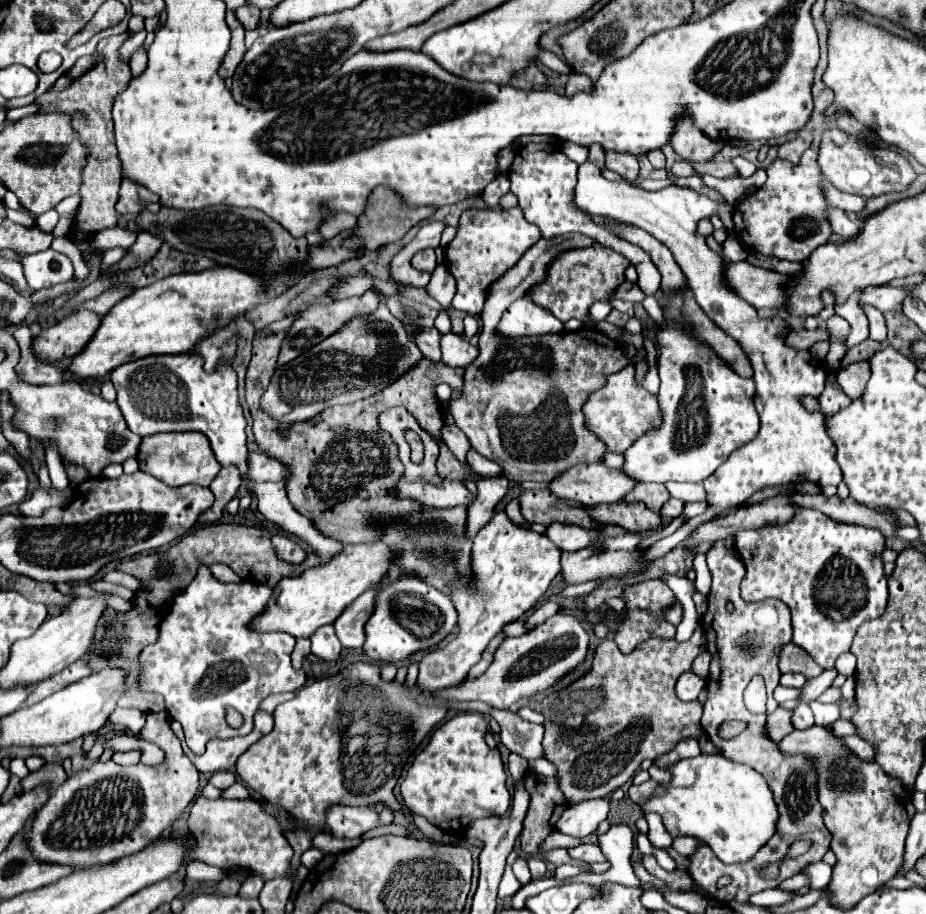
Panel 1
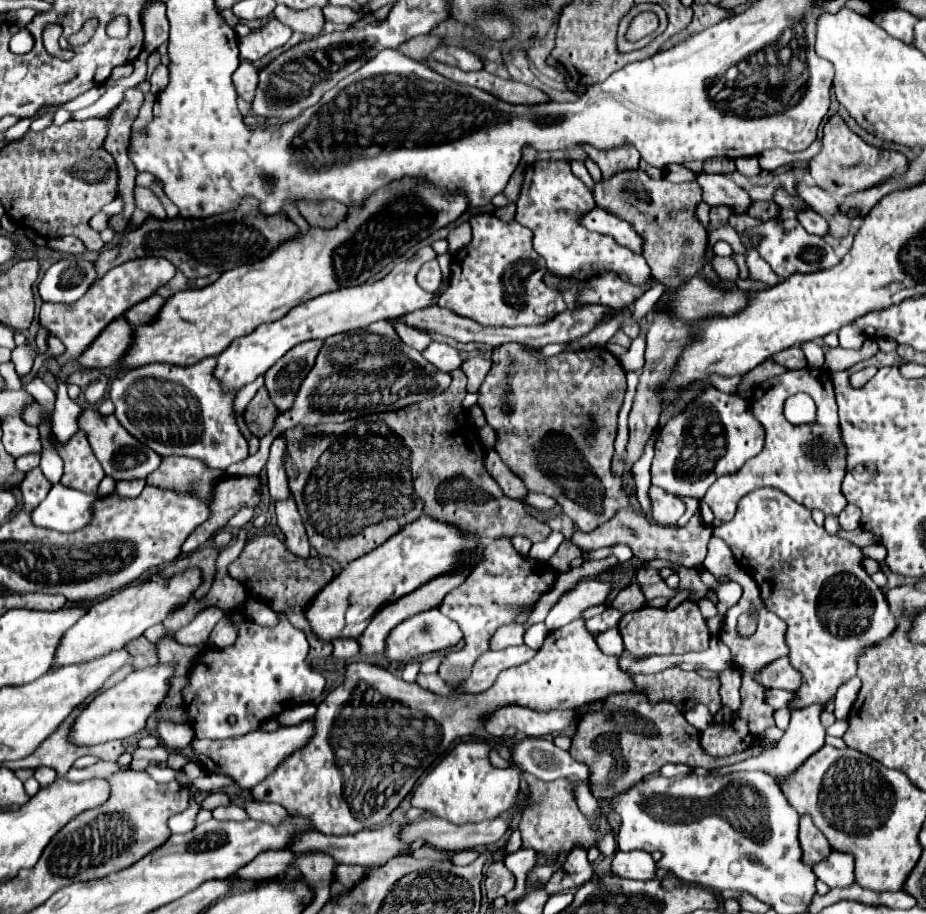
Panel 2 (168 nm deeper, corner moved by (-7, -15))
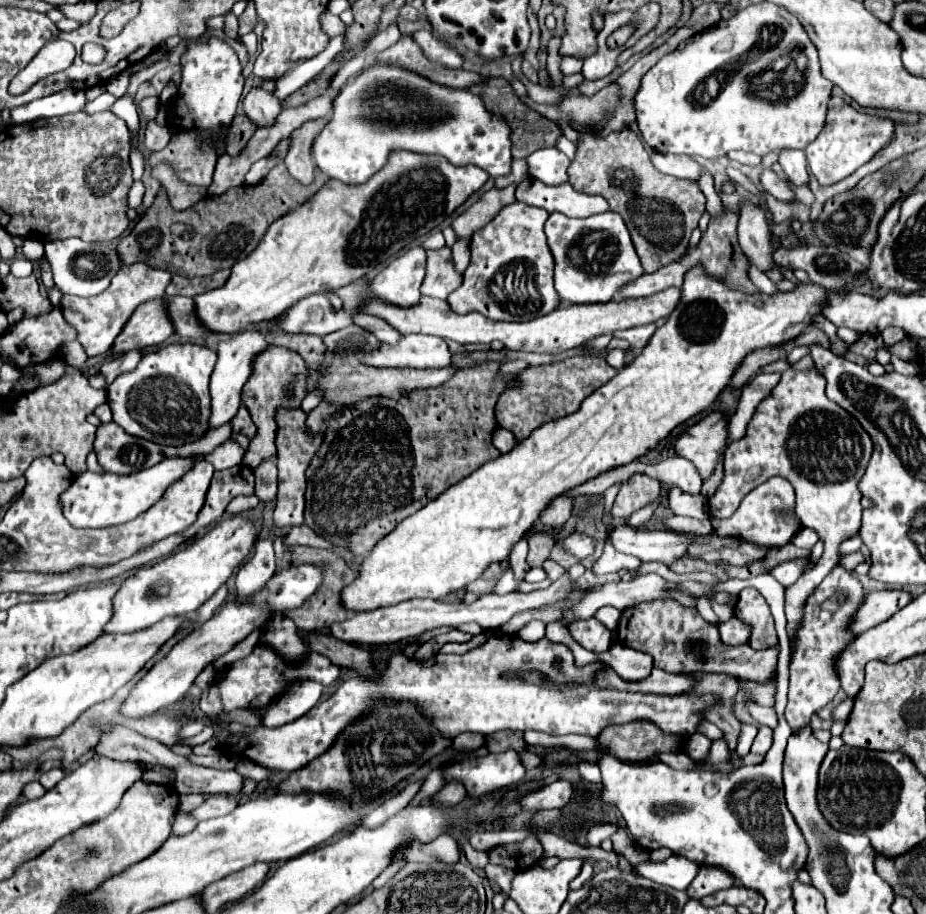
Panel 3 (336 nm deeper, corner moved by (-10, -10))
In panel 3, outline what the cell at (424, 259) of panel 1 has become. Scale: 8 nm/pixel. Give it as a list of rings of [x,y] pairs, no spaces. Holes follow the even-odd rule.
[[[447,246],[439,250],[427,250],[427,274],[421,286],[423,296],[447,300],[447,296],[461,284],[461,274],[455,272],[451,250]]]

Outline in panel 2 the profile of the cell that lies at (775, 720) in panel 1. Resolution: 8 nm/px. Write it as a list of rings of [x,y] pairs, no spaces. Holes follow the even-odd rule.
[[[622,693],[612,695],[602,701],[602,711],[586,715],[578,723],[578,731],[572,739],[570,755],[590,767],[590,791],[602,801],[618,791],[632,787],[644,777],[652,777],[666,763],[684,763],[690,767],[724,767],[748,759],[750,753],[760,755],[764,749],[746,749],[732,757],[714,759],[706,755],[698,741],[700,733],[692,727],[684,715],[674,707],[674,703],[656,703],[652,705],[646,695]]]

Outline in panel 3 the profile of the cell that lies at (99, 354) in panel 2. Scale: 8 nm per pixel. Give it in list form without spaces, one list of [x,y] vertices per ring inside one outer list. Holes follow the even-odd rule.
[[[157,298],[153,302],[141,304],[133,312],[111,350],[113,354],[125,354],[129,350],[161,346],[171,334],[173,326],[169,326],[169,318],[165,314],[165,298]]]

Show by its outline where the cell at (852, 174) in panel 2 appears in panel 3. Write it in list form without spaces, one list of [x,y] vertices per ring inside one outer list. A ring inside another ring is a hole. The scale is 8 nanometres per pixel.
[[[833,96],[829,100],[825,130],[821,130],[817,140],[811,142],[805,150],[809,168],[813,176],[819,180],[819,184],[823,186],[837,184],[843,178],[851,176],[859,166],[871,162],[885,146],[891,144],[893,136],[895,136],[895,124],[891,120],[861,114],[853,110],[849,104],[845,104],[841,98]]]

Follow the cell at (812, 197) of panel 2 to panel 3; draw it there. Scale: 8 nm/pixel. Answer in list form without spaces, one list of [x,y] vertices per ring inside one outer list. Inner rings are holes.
[[[783,150],[779,156],[779,164],[793,186],[807,186],[809,174],[805,170],[805,152],[801,150]]]

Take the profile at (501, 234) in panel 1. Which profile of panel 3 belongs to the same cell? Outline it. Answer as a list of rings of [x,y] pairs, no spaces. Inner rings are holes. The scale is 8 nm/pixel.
[[[513,202],[471,236],[471,260],[463,284],[447,298],[453,310],[481,312],[494,321],[513,318],[513,322],[529,322],[553,312],[559,306],[559,294],[553,286],[553,256],[543,232],[547,216],[547,210]]]

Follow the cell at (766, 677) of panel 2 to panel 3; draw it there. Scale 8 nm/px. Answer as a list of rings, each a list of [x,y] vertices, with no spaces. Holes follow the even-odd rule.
[[[653,600],[641,602],[629,610],[621,612],[621,620],[617,626],[617,640],[629,648],[647,652],[653,656],[655,666],[665,672],[725,672],[731,676],[755,680],[755,682],[771,682],[777,676],[777,658],[779,648],[769,650],[753,650],[747,644],[741,646],[725,646],[719,640],[717,626],[701,626],[701,614],[689,606],[681,606],[675,600]]]

